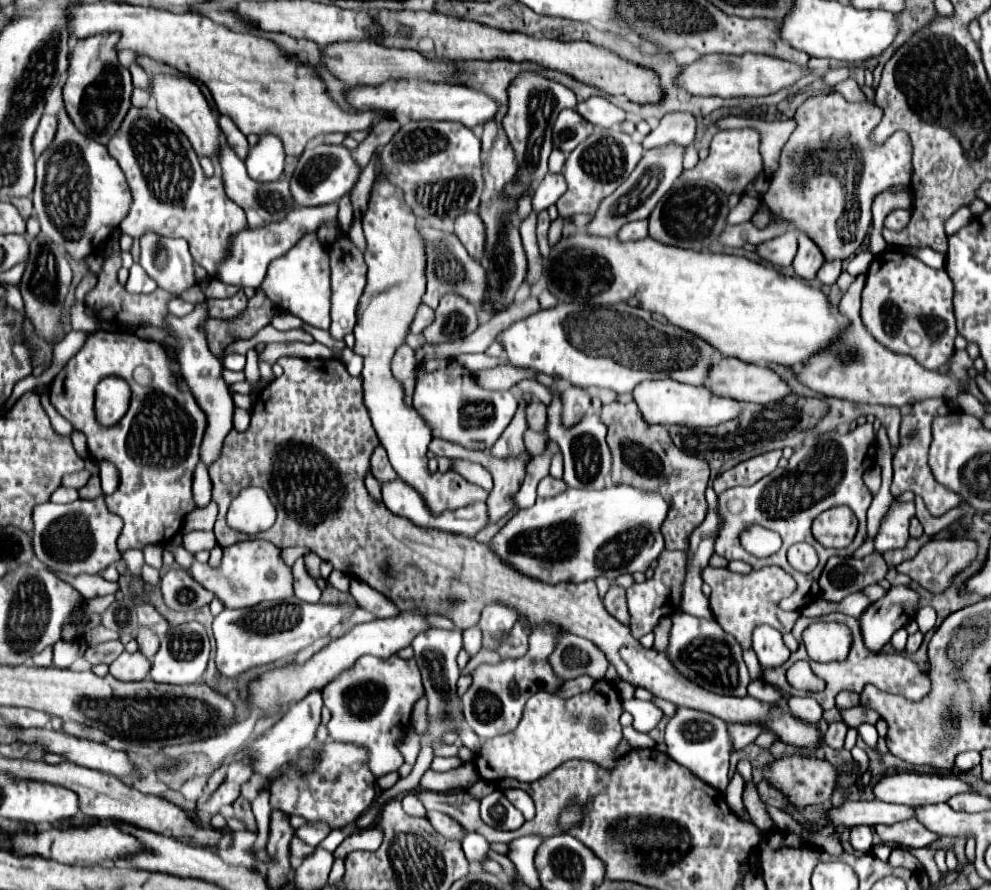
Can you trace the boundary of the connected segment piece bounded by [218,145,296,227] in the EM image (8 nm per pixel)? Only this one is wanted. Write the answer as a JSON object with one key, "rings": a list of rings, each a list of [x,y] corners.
{"rings":[[[222,145],[218,161],[220,161],[220,167],[222,167],[222,175],[224,175],[226,195],[244,209],[248,227],[260,227],[260,225],[266,225],[266,223],[272,223],[272,221],[280,221],[292,209],[296,209],[296,203],[292,201],[292,195],[290,195],[290,189],[288,189],[288,179],[280,179],[276,183],[258,183],[258,181],[250,179],[246,175],[244,163],[236,157],[236,153],[228,145]]]}

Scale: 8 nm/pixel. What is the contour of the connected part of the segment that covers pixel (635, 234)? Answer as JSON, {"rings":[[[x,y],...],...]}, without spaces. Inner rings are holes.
{"rings":[[[634,221],[634,223],[628,223],[620,229],[618,233],[620,241],[636,241],[636,239],[644,239],[648,237],[648,221]]]}

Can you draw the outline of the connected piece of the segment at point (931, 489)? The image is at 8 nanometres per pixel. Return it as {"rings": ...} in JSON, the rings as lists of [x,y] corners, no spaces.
{"rings":[[[920,401],[920,405],[912,405],[908,409],[908,413],[902,417],[900,423],[900,449],[894,455],[894,481],[892,481],[892,495],[898,497],[904,491],[912,491],[914,495],[920,495],[926,503],[926,509],[940,517],[946,511],[954,509],[962,499],[960,495],[956,495],[954,491],[942,487],[940,483],[934,481],[932,471],[928,467],[928,447],[932,441],[932,433],[930,433],[930,423],[936,415],[946,415],[948,413],[948,405],[946,401]]]}

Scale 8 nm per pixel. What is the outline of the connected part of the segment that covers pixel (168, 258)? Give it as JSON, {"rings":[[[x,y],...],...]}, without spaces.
{"rings":[[[146,233],[140,239],[140,265],[158,287],[172,295],[180,295],[196,283],[194,261],[182,239]]]}

